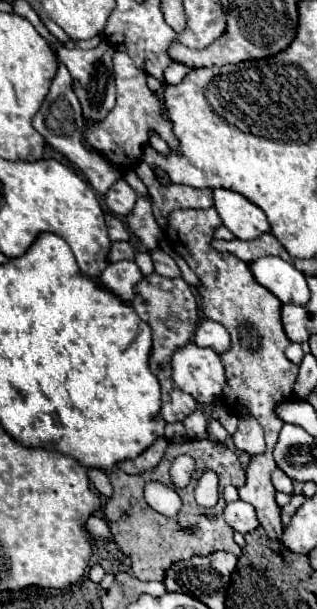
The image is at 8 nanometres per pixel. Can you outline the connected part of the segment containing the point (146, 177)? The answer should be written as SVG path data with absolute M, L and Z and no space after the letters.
M145 161L139 163L135 173L149 189L153 201L153 215L161 229L165 229L167 217L175 209L207 209L213 205L211 189L193 189L187 185L161 185L153 169Z

